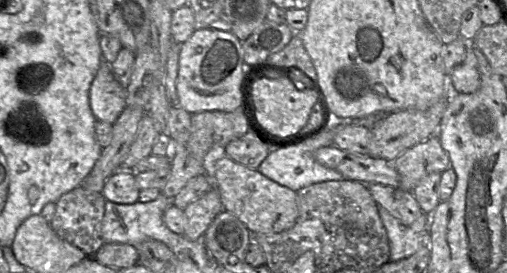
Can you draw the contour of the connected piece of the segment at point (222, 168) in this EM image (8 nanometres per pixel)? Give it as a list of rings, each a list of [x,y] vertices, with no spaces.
[[[226,155],[215,163],[215,188],[220,194],[224,211],[234,214],[252,234],[280,233],[292,228],[298,219],[297,192]]]

